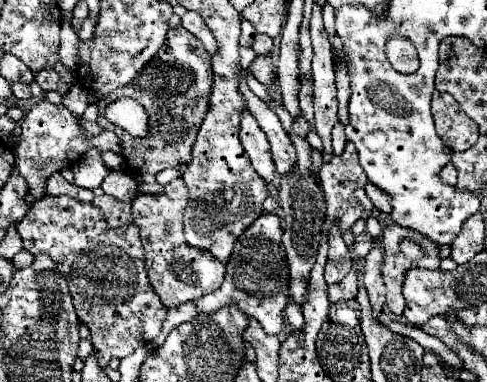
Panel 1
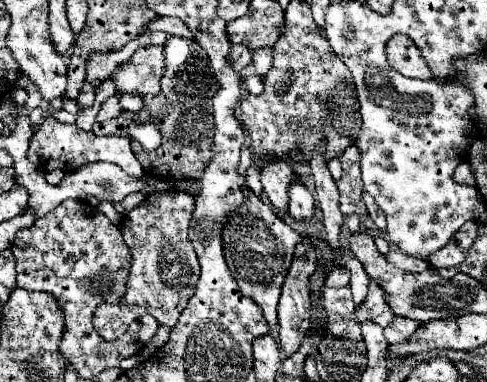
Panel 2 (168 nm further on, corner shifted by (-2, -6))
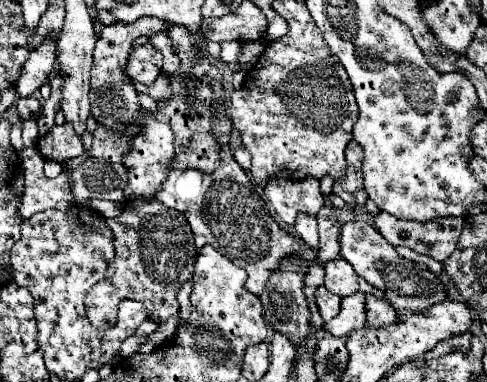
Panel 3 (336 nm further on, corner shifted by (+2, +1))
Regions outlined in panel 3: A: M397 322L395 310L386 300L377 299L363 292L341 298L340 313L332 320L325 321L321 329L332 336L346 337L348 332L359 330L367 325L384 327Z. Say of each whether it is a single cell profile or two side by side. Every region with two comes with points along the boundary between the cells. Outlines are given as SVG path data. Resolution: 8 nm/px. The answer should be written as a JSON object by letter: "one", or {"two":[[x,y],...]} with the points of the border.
{"A":{"two":[[366,296],[364,298],[364,308],[367,324]]}}

